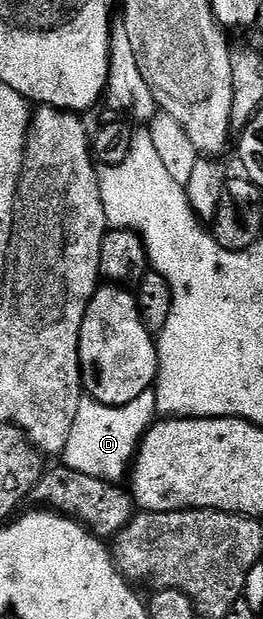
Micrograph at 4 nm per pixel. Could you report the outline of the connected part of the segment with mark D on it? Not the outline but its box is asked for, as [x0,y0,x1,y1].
[62,391,156,481]

